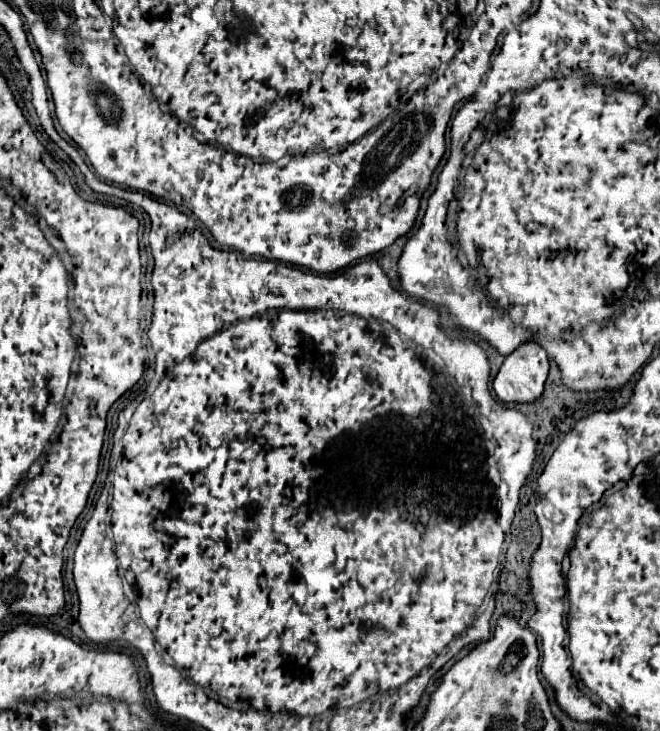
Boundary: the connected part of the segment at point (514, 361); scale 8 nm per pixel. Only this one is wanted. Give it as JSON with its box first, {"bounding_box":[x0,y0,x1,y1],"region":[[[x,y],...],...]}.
{"bounding_box":[493,343,549,403],"region":[[[523,343],[505,357],[493,389],[503,403],[533,403],[541,397],[549,373],[549,357],[537,343]]]}

